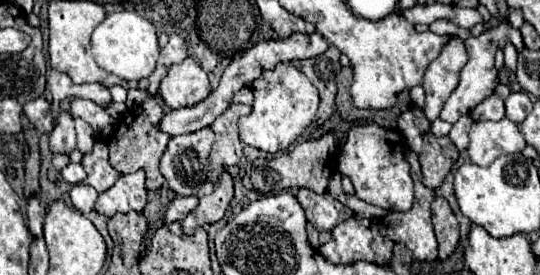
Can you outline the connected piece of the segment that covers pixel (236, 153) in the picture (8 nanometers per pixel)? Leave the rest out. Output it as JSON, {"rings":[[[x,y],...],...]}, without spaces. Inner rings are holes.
{"rings":[[[231,104],[213,124],[211,128],[215,130],[217,138],[209,154],[209,180],[217,180],[227,166],[233,166],[241,160],[243,148],[239,142],[239,132],[237,132],[237,120],[241,116],[247,116],[251,112],[251,106],[243,104]]]}

